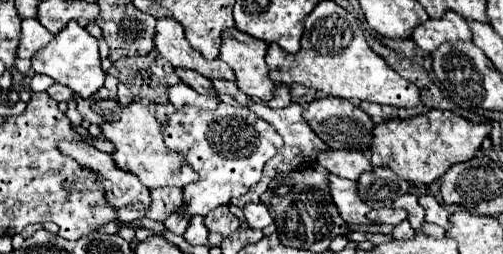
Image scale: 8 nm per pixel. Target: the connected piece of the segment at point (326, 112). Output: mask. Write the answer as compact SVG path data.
M319 97L315 101L311 101L309 105L305 105L303 117L307 119L307 123L311 125L311 129L319 135L319 139L323 143L327 143L331 149L357 149L357 151L369 151L371 147L371 139L373 139L373 129L375 123L371 121L371 117L361 111L357 105L353 105L347 99L339 99L339 97Z

